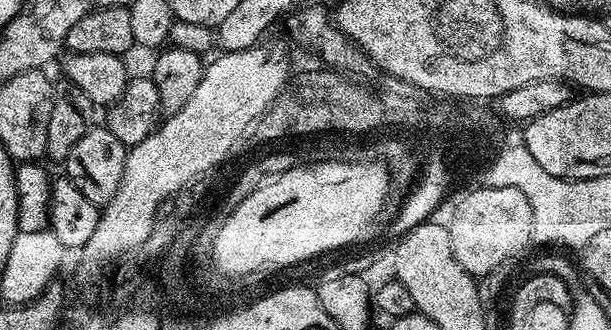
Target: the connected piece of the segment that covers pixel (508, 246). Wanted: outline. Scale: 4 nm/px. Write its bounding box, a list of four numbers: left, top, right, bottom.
[448,186,532,278]

